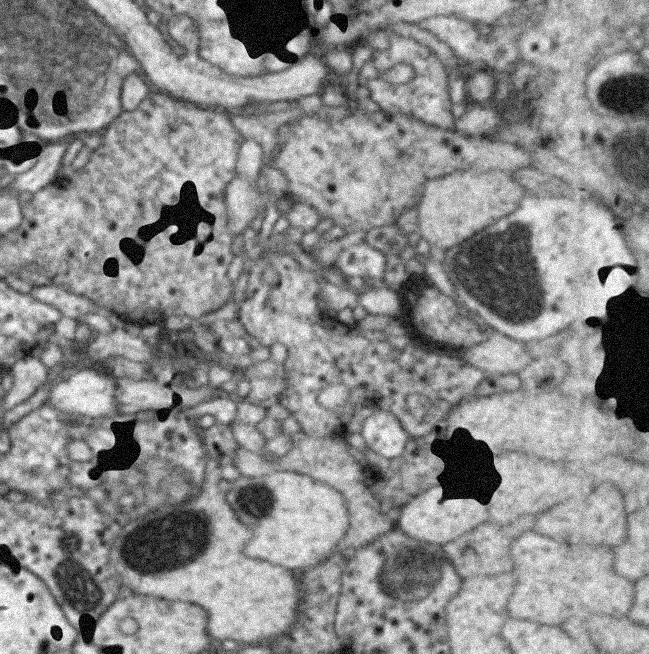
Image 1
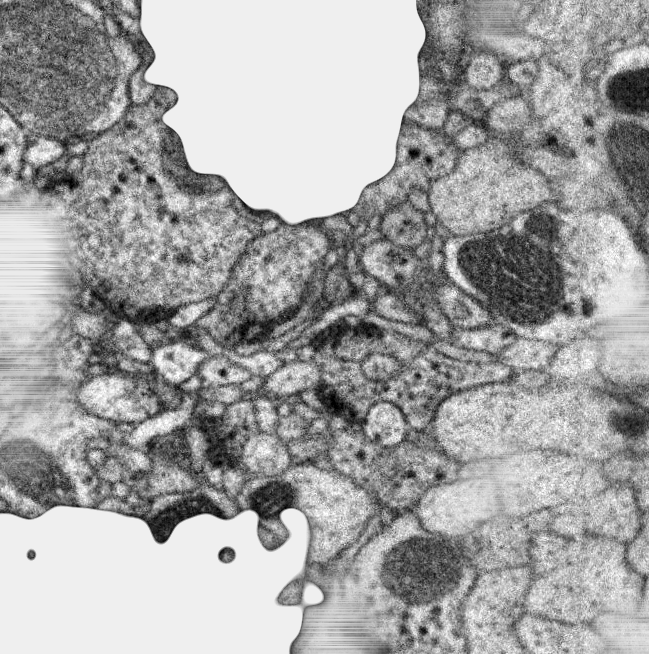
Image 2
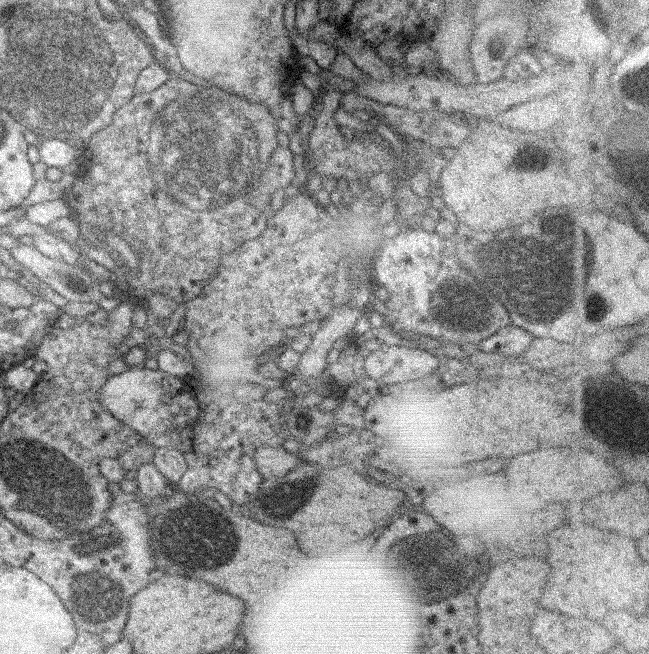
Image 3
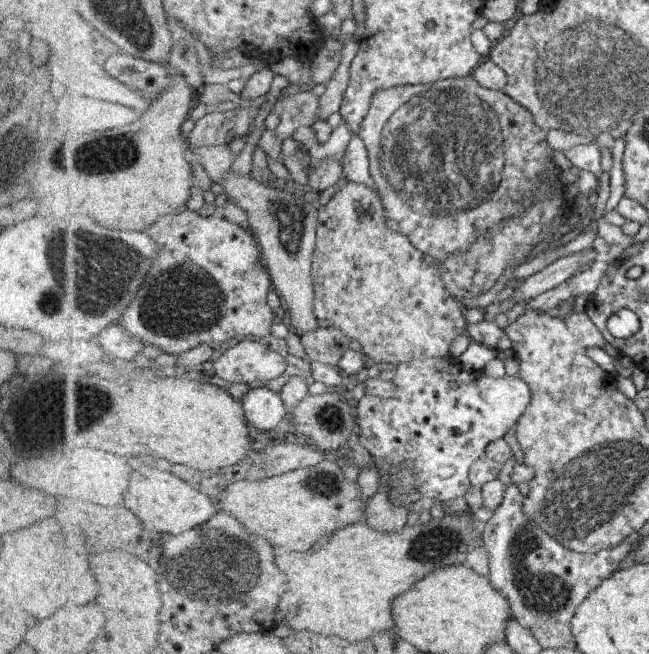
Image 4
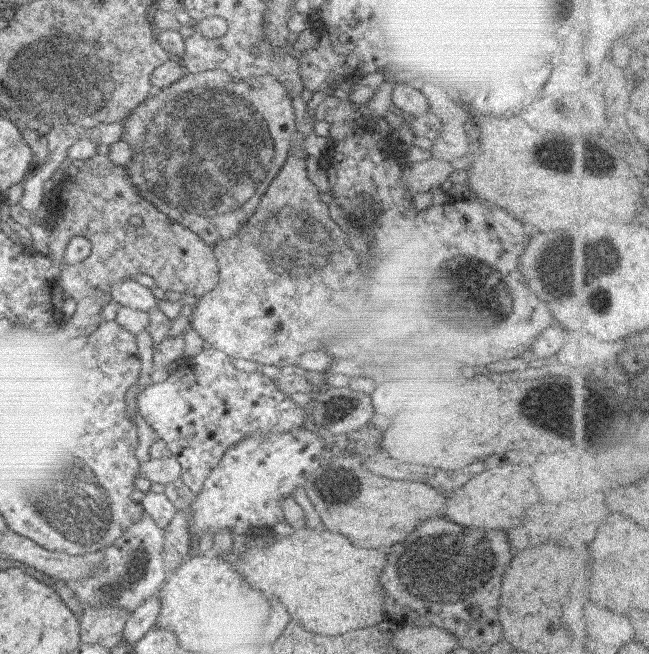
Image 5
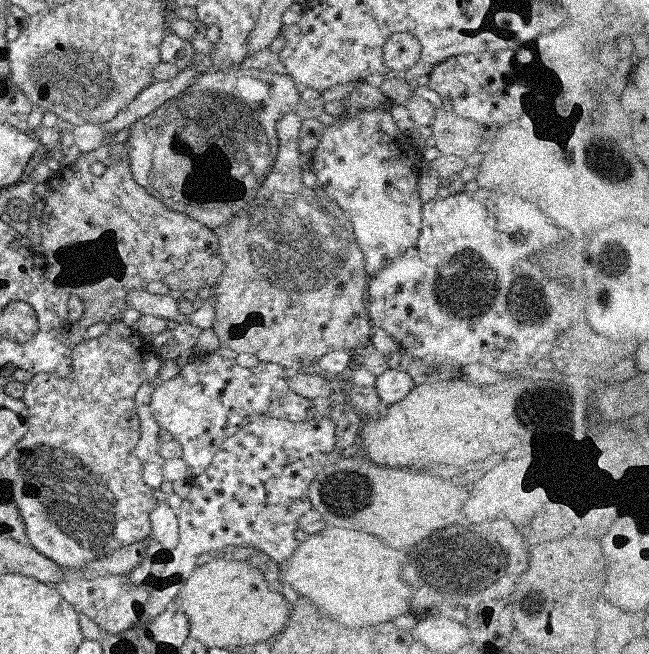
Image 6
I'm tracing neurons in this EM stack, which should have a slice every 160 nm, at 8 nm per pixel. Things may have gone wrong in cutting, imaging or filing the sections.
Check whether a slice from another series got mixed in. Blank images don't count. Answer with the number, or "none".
none

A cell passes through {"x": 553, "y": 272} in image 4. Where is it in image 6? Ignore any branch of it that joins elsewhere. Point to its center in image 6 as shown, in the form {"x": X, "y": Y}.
{"x": 165, "y": 307}

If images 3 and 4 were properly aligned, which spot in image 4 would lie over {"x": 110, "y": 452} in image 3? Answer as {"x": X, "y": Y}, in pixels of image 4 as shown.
{"x": 538, "y": 452}

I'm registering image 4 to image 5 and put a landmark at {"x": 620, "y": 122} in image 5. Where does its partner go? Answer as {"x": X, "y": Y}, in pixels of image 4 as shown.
{"x": 28, "y": 122}

